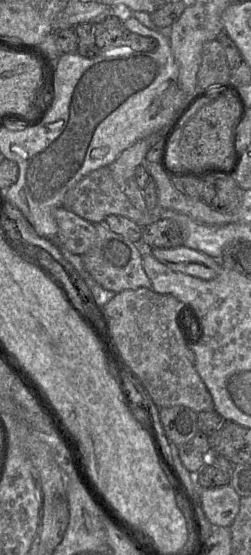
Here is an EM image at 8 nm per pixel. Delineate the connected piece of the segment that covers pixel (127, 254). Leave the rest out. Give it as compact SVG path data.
M105 222L95 224L96 240L89 251L82 256L86 270L104 289L115 293L124 290L147 288L152 290L150 279L143 268L143 249L120 234L109 229Z

